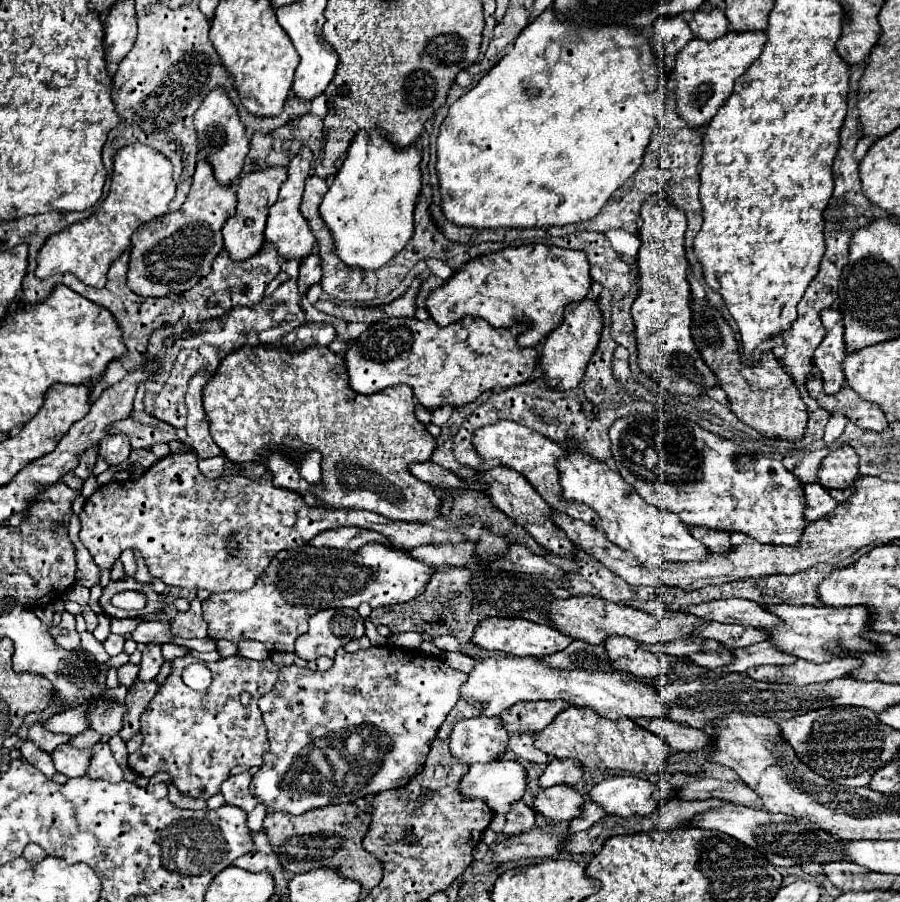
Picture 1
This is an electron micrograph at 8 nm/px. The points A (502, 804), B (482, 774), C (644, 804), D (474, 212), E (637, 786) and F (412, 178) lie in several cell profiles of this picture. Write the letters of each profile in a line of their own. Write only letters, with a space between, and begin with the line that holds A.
A B
C E
D
F

